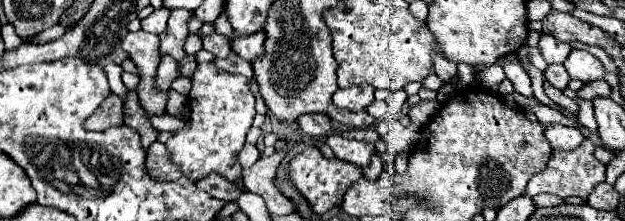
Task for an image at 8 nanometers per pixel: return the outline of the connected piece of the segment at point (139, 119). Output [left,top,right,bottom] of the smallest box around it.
[123,91,159,149]

